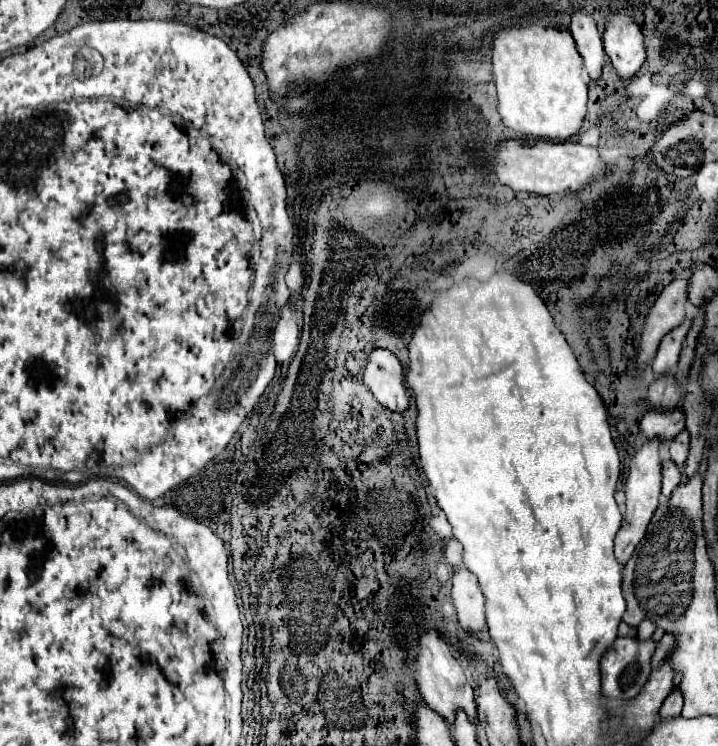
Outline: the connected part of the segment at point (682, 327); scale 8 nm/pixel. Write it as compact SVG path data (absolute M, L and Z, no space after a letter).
M685 318L677 328L673 328L671 332L665 334L665 338L661 338L657 356L655 356L653 364L651 364L655 376L665 374L667 370L675 370L675 368L677 368L679 352L681 352L681 346L683 346L685 336L687 336L687 332L689 332L689 326L691 326L691 320Z

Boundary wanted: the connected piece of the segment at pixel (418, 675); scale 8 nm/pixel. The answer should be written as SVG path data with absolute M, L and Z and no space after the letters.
M429 630L421 634L419 646L417 646L417 658L415 658L415 682L423 694L423 700L431 710L435 710L439 716L443 716L453 728L455 714L463 710L469 716L469 722L475 722L477 718L477 702L475 702L475 690L471 684L471 678L467 676L463 664L455 658L445 638L441 638L435 630Z

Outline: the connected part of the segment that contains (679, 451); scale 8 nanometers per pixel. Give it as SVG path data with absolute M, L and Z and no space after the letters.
M683 430L681 434L677 434L671 444L669 444L669 454L671 454L671 460L677 462L679 466L685 464L687 460L687 454L689 454L689 432Z

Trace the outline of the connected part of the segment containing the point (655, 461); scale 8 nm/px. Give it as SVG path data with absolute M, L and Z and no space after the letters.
M653 438L653 440L645 440L639 450L635 452L635 456L631 458L631 464L629 464L629 476L627 476L627 482L625 482L625 494L627 494L627 514L623 518L623 526L619 528L617 532L617 538L615 538L615 556L621 564L625 564L635 546L639 544L639 540L643 538L645 530L647 530L647 524L653 516L653 510L657 508L657 500L659 500L659 494L661 494L661 456L659 456L659 446L661 446L661 440L659 438Z

